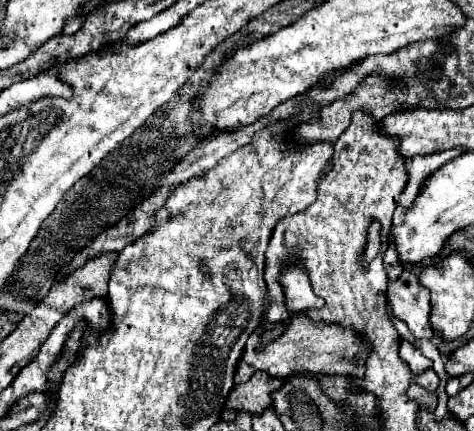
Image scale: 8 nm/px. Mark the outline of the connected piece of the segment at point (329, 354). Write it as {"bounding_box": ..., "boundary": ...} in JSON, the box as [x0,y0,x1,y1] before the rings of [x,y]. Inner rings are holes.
{"bounding_box":[234,315,368,383],"boundary":[[[294,315],[282,327],[284,327],[282,335],[272,339],[268,345],[262,345],[262,335],[264,335],[264,331],[272,329],[270,321],[264,321],[262,327],[258,327],[248,337],[248,343],[244,347],[244,353],[242,353],[238,367],[236,367],[236,373],[234,373],[234,383],[248,381],[254,371],[264,371],[270,377],[288,377],[290,373],[298,373],[298,371],[326,373],[326,375],[356,375],[356,377],[364,375],[364,359],[366,359],[368,347],[350,329],[342,329],[338,325],[314,323],[302,315]],[[352,357],[360,359],[358,367],[350,365]]]}

